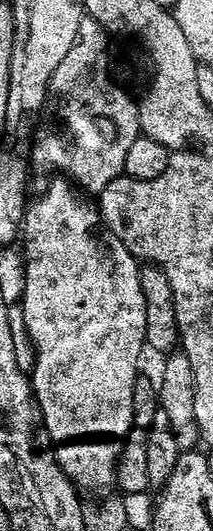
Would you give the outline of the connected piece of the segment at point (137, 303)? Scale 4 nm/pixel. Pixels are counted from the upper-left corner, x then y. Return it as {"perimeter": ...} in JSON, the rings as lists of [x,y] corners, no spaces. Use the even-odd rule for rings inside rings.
{"perimeter":[[[54,176],[46,186],[46,191],[38,199],[31,201],[26,207],[20,227],[20,243],[22,242],[22,258],[26,261],[26,271],[22,274],[22,307],[24,328],[34,350],[34,369],[28,374],[30,385],[34,387],[34,398],[42,413],[42,427],[50,437],[50,445],[58,467],[70,477],[79,491],[102,490],[105,486],[115,485],[114,474],[118,470],[118,457],[122,454],[122,444],[126,435],[134,426],[134,383],[139,381],[138,357],[146,346],[144,332],[144,292],[140,288],[139,259],[124,248],[124,244],[111,231],[106,229],[98,207],[87,200],[65,177]]]}

